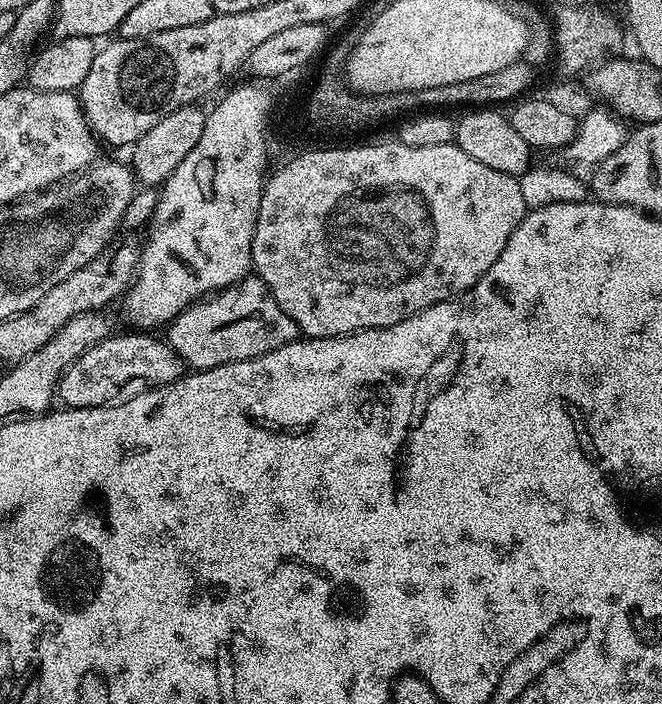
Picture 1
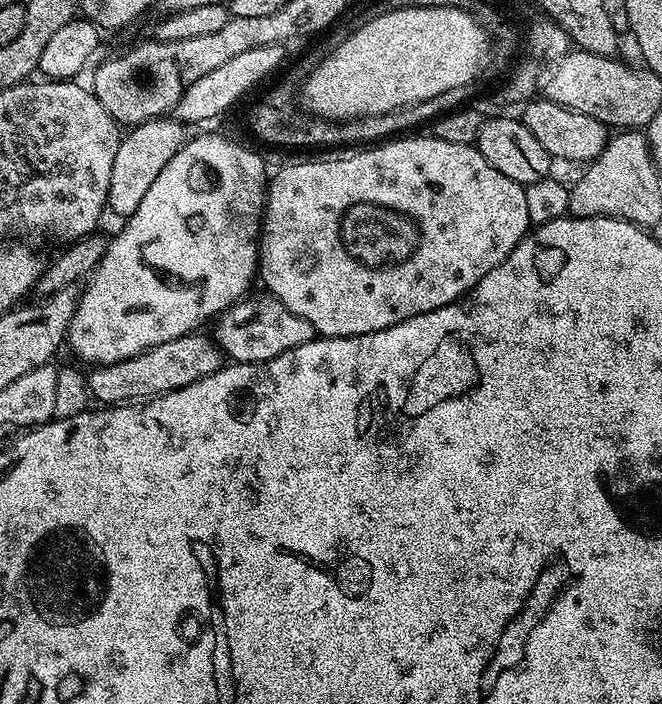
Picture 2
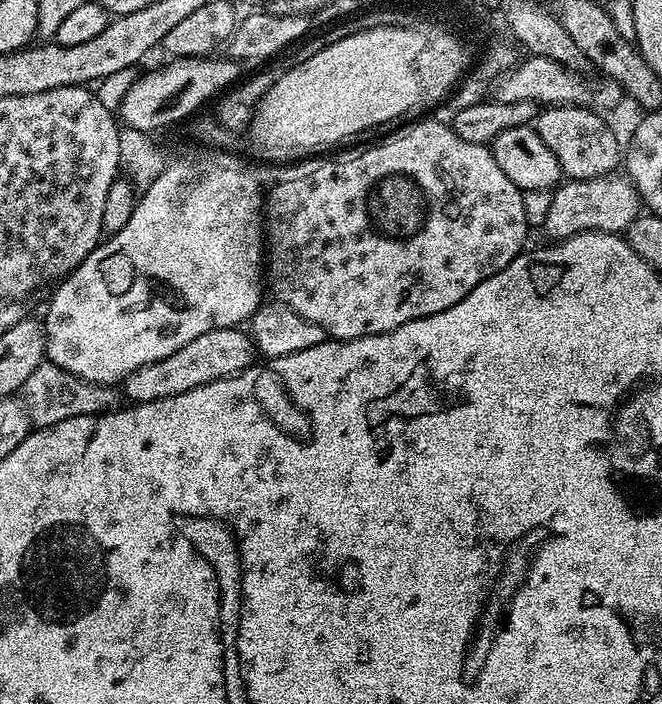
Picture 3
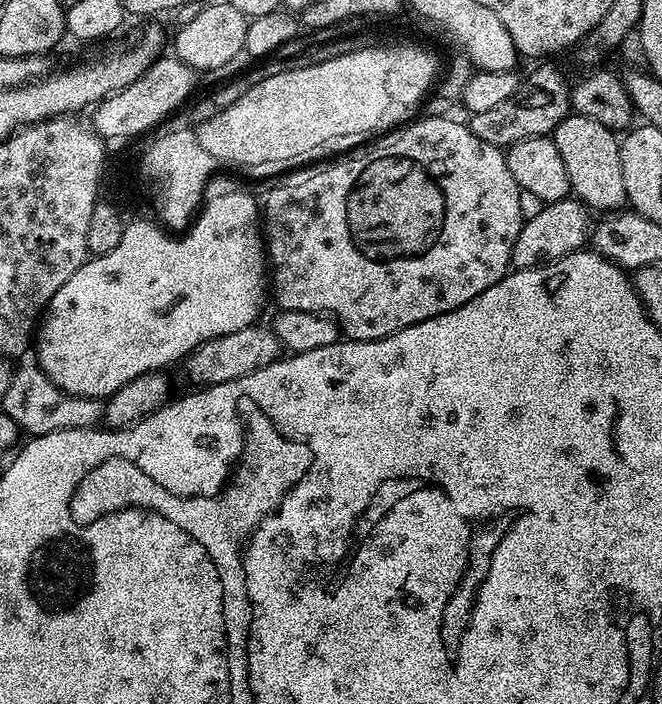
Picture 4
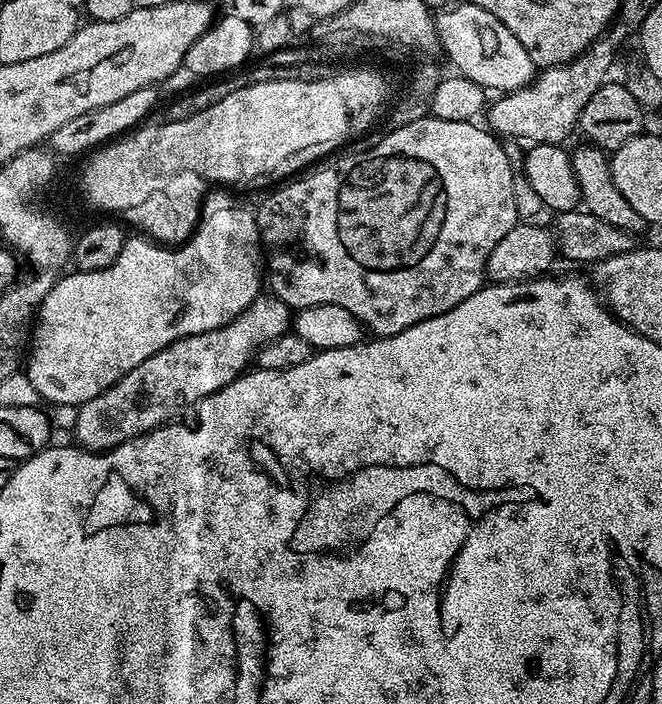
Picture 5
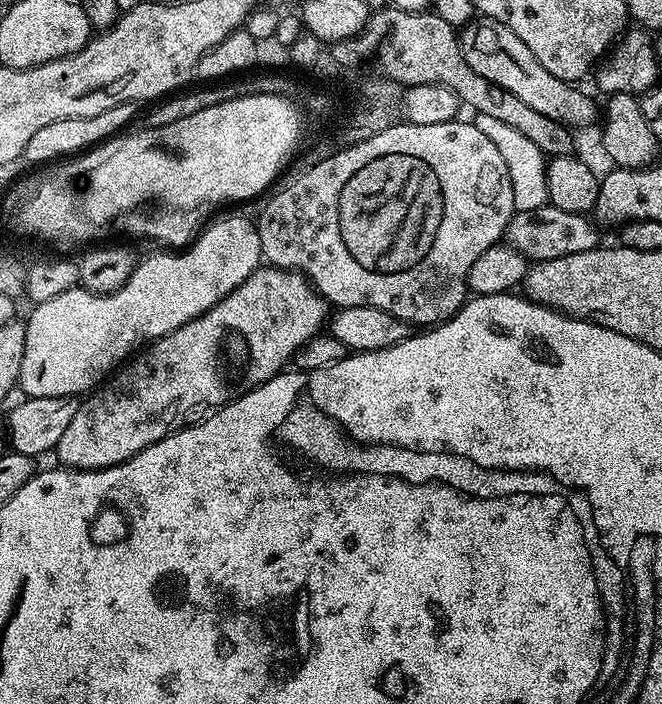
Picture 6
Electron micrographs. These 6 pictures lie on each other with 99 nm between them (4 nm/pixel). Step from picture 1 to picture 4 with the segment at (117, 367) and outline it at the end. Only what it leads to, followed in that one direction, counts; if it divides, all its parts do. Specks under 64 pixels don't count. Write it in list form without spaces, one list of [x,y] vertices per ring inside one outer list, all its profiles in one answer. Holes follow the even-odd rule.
[[[257,322],[246,326],[242,330],[234,330],[234,334],[219,336],[197,346],[189,352],[183,361],[184,372],[193,380],[193,385],[207,386],[221,384],[231,380],[241,380],[246,374],[254,374],[266,366],[270,366],[275,360],[281,359],[282,345],[271,330],[271,327]]]

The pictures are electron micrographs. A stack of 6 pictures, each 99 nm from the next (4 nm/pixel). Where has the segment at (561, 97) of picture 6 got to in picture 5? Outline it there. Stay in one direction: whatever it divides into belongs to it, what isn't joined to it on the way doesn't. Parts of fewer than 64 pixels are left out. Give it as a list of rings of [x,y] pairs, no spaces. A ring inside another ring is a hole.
[[[458,2],[453,8],[446,8],[435,13],[436,38],[439,47],[444,47],[448,60],[459,75],[477,83],[485,90],[503,94],[513,92],[531,84],[538,75],[538,66],[526,54],[526,46],[502,26],[490,10],[474,6],[470,2]]]

